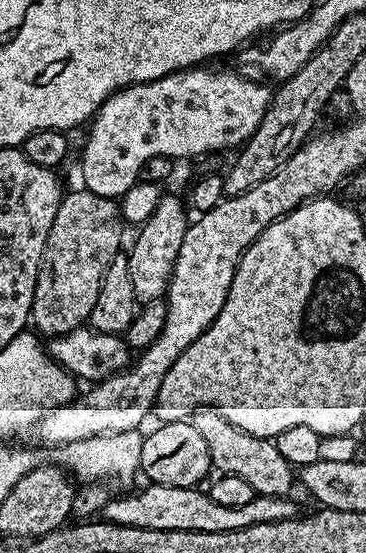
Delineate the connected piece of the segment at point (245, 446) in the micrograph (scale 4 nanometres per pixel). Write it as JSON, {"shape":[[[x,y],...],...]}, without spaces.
{"shape":[[[203,406],[201,410],[195,410],[188,421],[194,425],[196,432],[200,432],[200,436],[204,436],[208,444],[211,467],[218,474],[240,476],[240,480],[252,484],[255,495],[285,498],[291,493],[290,489],[296,486],[295,467],[290,466],[284,456],[280,456],[277,441],[252,436],[236,428],[213,406]]]}

